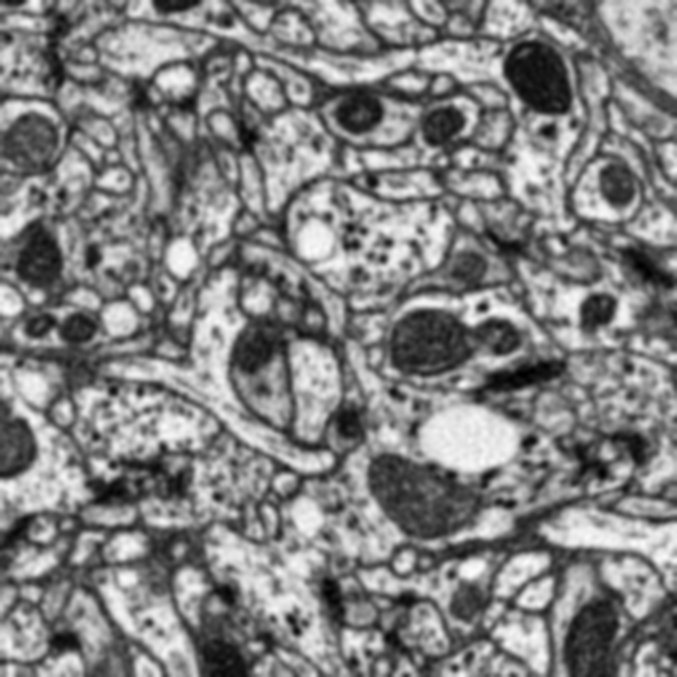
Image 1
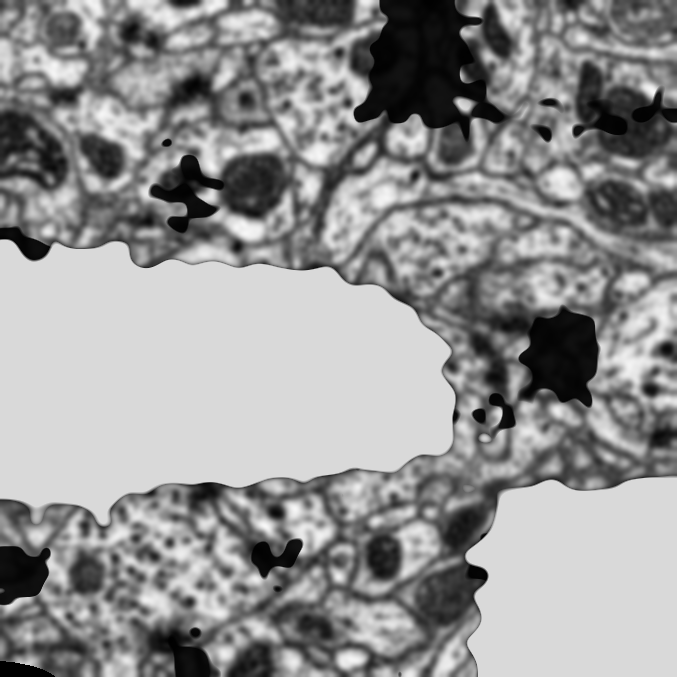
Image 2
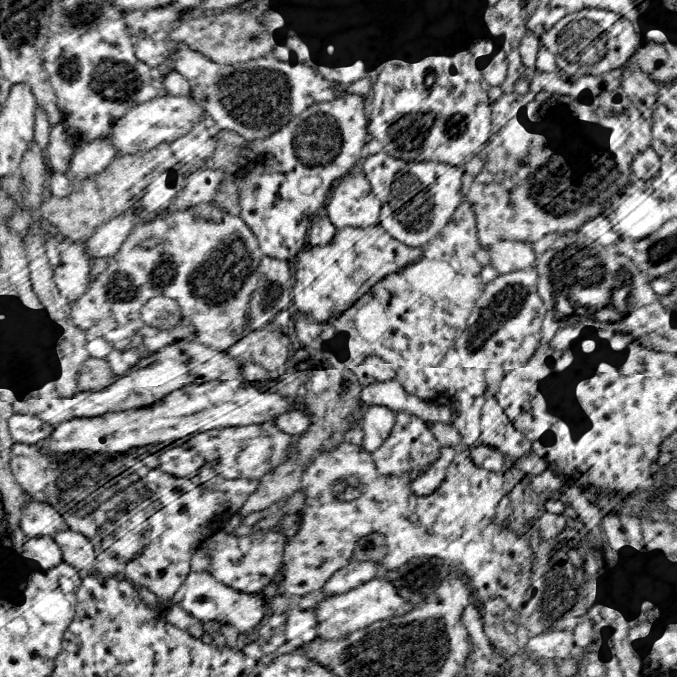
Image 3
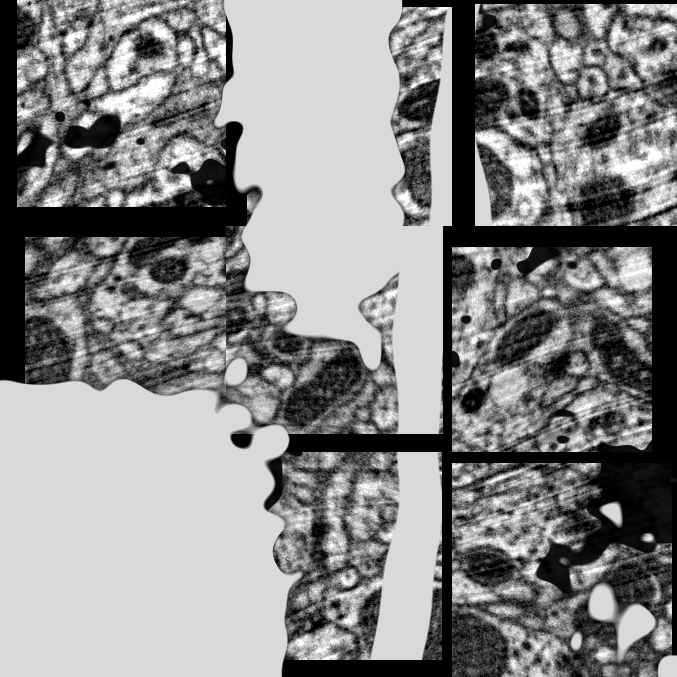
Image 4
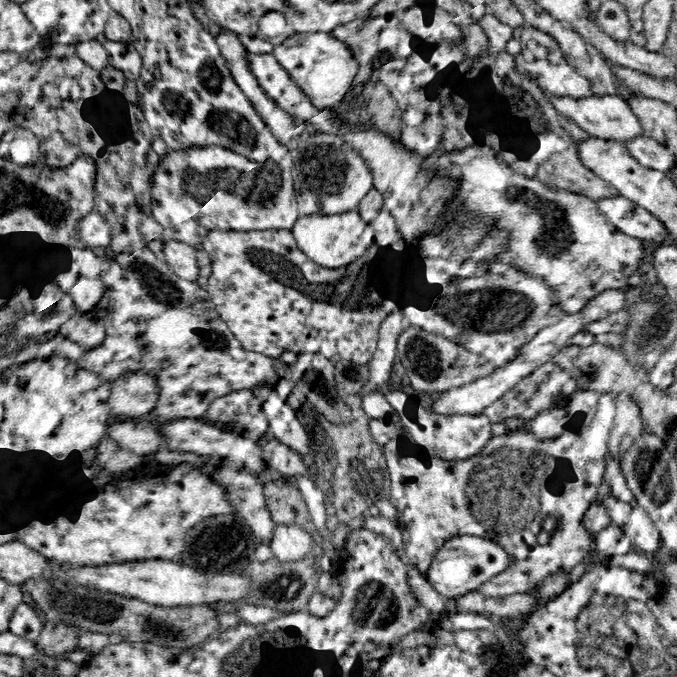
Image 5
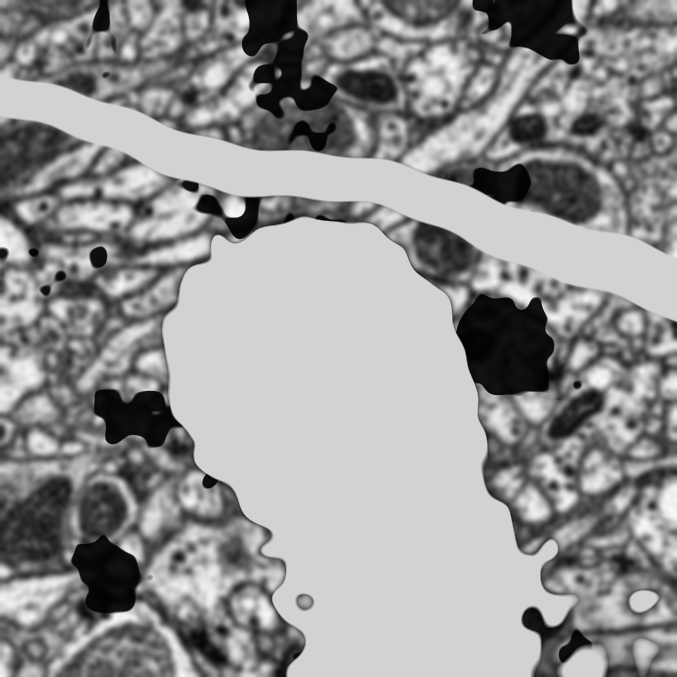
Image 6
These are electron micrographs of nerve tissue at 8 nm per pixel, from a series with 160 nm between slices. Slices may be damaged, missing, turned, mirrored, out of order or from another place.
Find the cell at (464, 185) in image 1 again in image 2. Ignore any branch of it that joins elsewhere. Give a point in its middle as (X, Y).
(192, 36)

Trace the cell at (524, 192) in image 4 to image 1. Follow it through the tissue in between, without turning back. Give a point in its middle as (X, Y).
(204, 377)

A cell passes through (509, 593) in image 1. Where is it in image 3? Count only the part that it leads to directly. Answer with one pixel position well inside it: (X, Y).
(39, 520)

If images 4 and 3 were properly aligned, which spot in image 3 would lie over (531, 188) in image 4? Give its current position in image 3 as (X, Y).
(464, 189)

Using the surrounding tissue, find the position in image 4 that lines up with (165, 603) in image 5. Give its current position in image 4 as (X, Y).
(536, 608)

